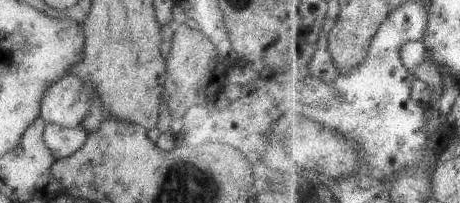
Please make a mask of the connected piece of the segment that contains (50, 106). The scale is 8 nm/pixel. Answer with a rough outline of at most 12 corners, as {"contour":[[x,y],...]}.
{"contour":[[68,73],[40,99],[45,124],[76,127],[91,95]]}

